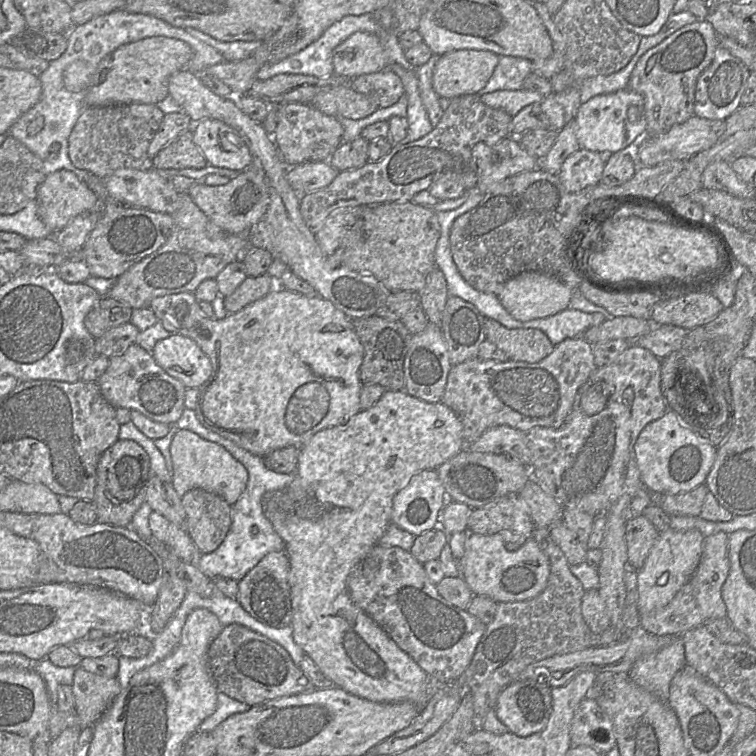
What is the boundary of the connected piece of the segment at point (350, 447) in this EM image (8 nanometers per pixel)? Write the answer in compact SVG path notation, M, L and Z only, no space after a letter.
M386 390L372 407L359 411L345 424L326 428L314 434L306 444L299 448L298 464L293 481L285 488L265 493L261 499L263 514L284 540L285 552L289 558L293 639L305 654L314 661L326 678L331 680L336 687L352 695L377 703L410 701L418 705L425 705L429 700L430 677L406 652L397 646L372 618L352 602L347 590L347 580L353 569L378 544L388 525L391 523L392 502L397 492L403 488L414 474L426 469L437 469L441 464L459 453L464 447L463 425L457 414L451 408L442 402L426 402L408 394L405 390Z

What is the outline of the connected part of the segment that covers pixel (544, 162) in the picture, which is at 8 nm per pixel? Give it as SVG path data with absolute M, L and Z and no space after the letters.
M572 122L557 132L554 144L547 155L539 161L538 168L550 174L557 174L565 159L580 148Z

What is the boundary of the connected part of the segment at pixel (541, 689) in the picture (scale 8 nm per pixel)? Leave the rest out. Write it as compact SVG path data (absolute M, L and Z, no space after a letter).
M515 680L500 692L494 709L509 732L519 737L541 733L552 710L551 688L545 681Z

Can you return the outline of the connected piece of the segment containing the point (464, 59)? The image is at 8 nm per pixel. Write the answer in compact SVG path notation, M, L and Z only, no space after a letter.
M454 50L438 57L432 84L439 97L449 100L477 94L489 81L499 56L485 50Z

